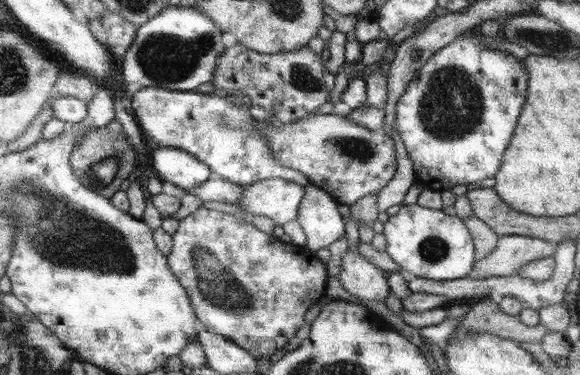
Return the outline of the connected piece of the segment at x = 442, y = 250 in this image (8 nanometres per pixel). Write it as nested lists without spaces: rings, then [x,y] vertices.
[[[402,204],[398,213],[384,222],[387,242],[385,252],[407,275],[430,280],[456,280],[468,277],[473,270],[474,244],[462,219],[444,214],[441,210],[416,204]]]

